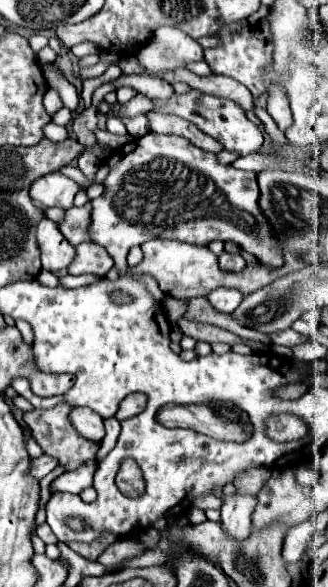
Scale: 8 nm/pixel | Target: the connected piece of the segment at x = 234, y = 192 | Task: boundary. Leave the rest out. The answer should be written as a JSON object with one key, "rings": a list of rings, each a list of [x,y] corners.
{"rings":[[[148,132],[134,142],[106,160],[110,172],[104,180],[104,194],[90,202],[90,242],[106,248],[122,278],[142,282],[156,302],[164,300],[154,278],[130,274],[126,264],[128,250],[150,238],[168,238],[198,246],[214,240],[234,242],[268,268],[280,268],[284,264],[272,224],[258,206],[260,192],[254,172],[220,164],[216,154],[194,146],[182,136]]]}

